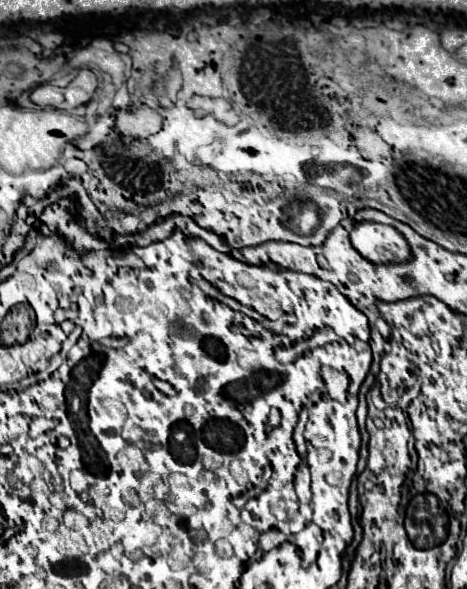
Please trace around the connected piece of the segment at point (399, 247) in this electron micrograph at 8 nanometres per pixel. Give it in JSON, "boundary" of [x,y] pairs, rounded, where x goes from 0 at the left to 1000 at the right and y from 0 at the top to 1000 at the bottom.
{"boundary":[[[764,379],[752,392],[752,416],[794,447],[867,447],[880,443],[880,419],[863,396],[837,382]]]}

